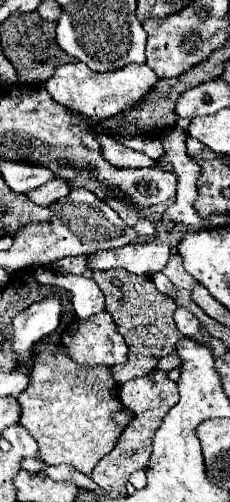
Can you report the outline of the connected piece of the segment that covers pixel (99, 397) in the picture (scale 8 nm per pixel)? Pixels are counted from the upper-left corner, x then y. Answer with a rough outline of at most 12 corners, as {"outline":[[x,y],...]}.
{"outline":[[37,347],[19,423],[91,475],[123,429],[109,367]]}

